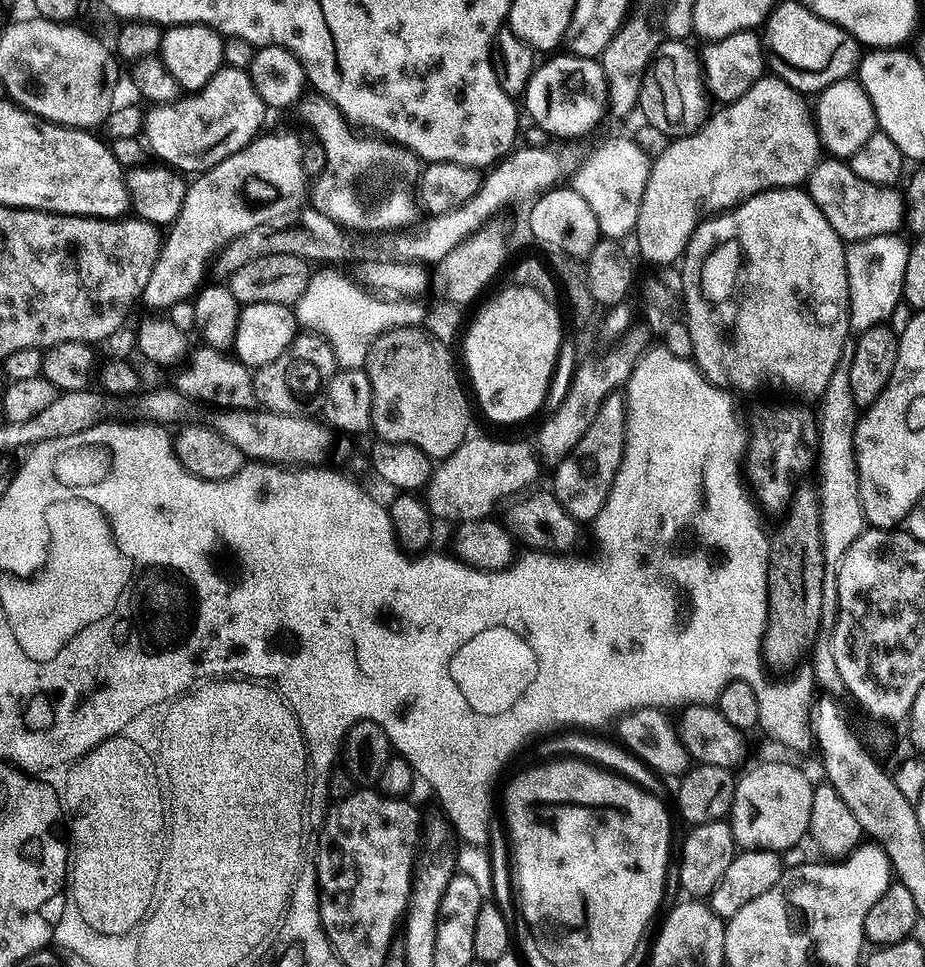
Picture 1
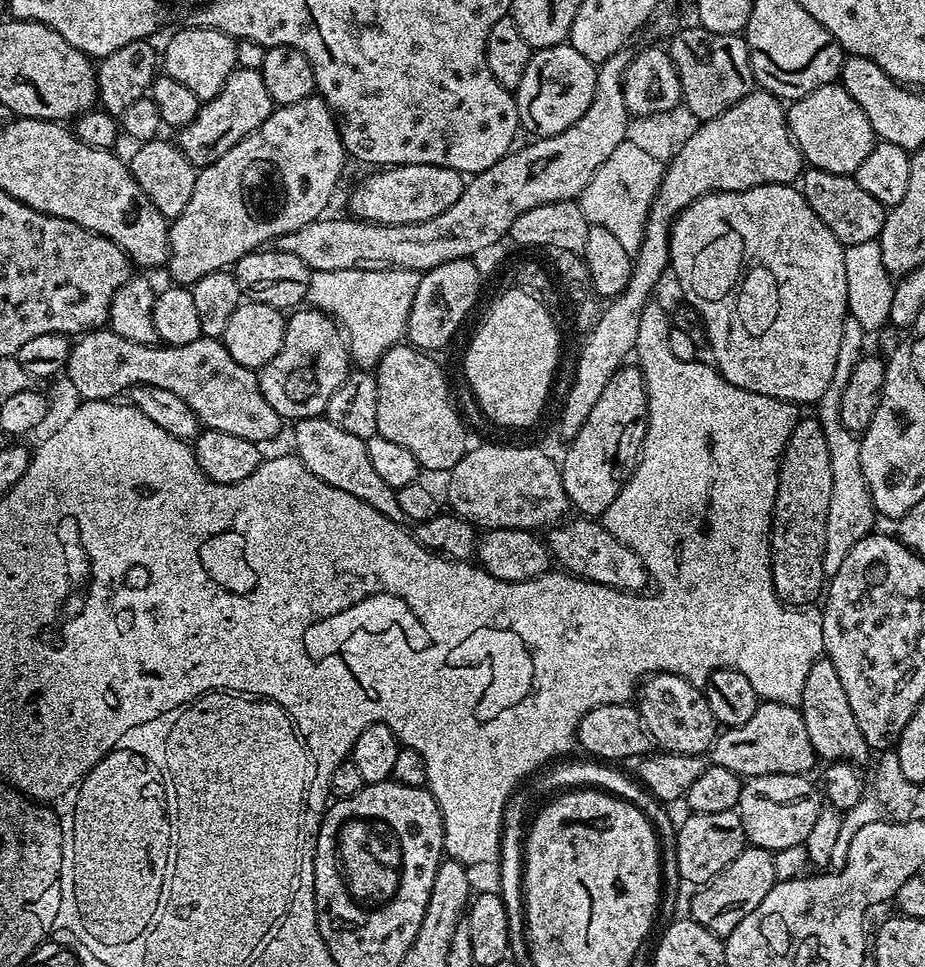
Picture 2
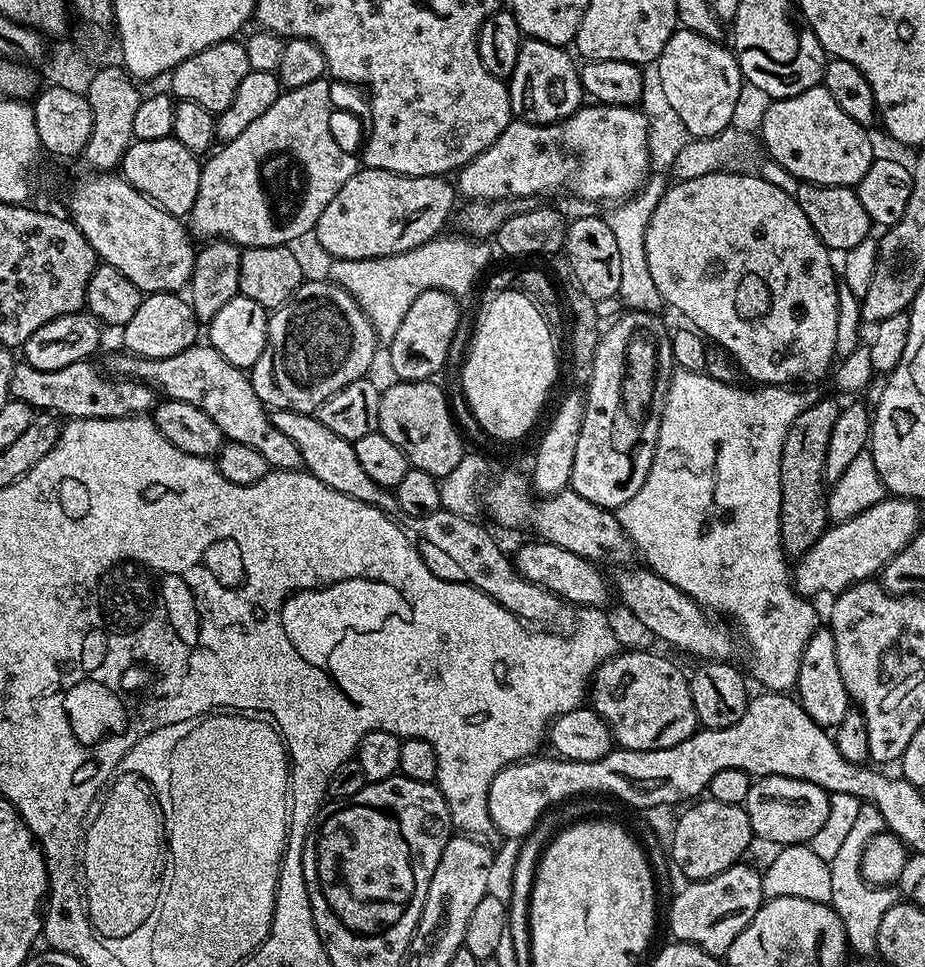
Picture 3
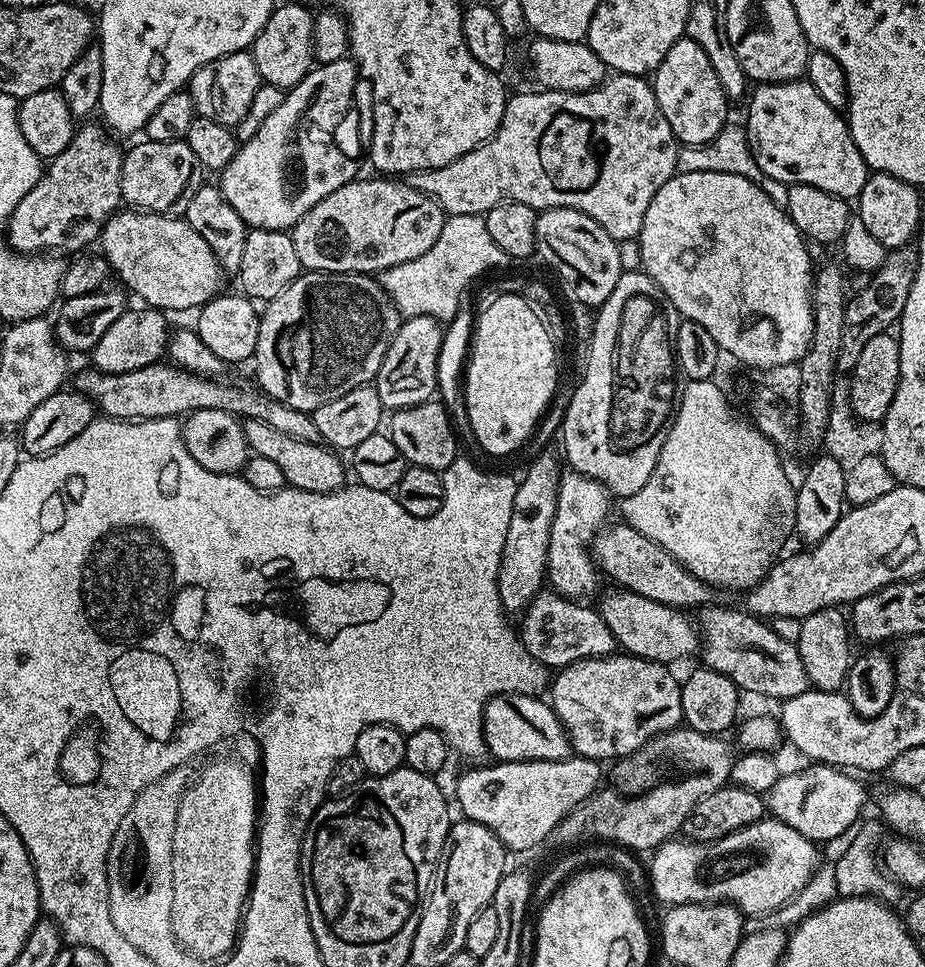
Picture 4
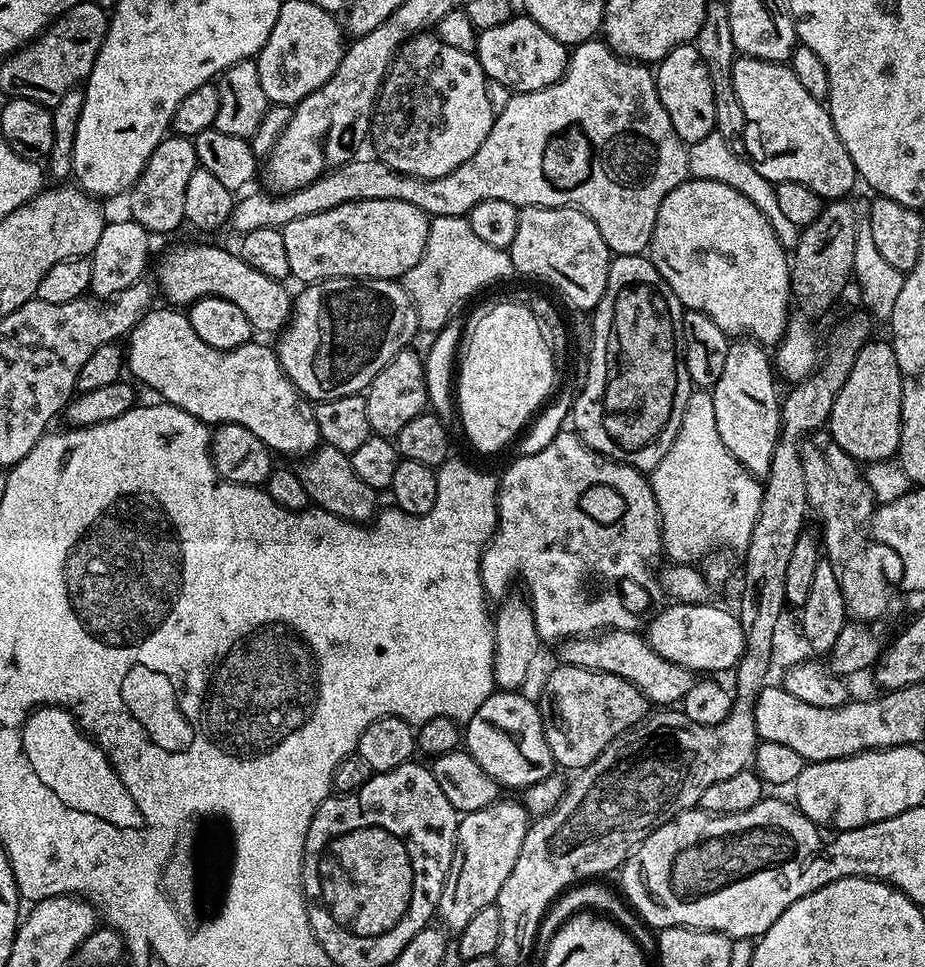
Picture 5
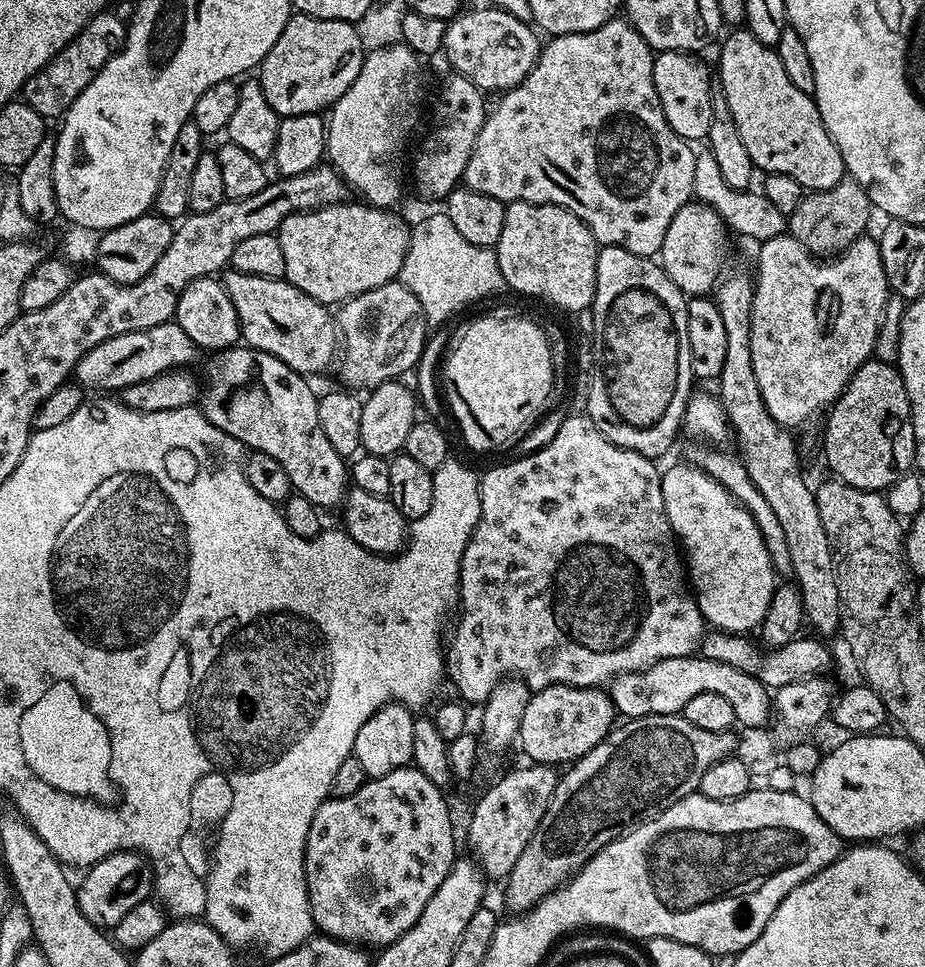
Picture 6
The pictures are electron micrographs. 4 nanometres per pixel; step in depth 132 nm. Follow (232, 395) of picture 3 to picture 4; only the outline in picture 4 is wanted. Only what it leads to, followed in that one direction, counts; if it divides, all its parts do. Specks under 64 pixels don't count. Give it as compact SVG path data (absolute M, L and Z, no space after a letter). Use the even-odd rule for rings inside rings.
M261 420L243 421L244 433L246 434L246 442L249 449L255 455L273 460L277 466L282 469L282 478L285 485L289 488L297 488L298 490L310 490L314 494L322 494L323 492L337 492L339 488L345 487L344 472L346 476L346 464L339 460L337 453L333 449L325 446L323 443L307 444L298 438L290 438L290 434L282 434L282 430L274 430L274 426L266 426L266 422Z

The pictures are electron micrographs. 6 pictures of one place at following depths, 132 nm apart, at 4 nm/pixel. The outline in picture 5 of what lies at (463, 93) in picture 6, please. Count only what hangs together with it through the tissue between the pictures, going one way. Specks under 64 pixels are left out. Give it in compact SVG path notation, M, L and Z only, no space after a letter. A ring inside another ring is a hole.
M417 34L410 37L400 45L400 50L396 53L396 59L392 61L388 75L384 77L380 87L380 95L374 101L374 111L371 113L370 119L372 119L372 148L376 151L373 152L375 159L382 161L386 166L390 166L402 174L422 178L423 180L442 178L446 174L458 170L458 166L462 166L462 162L474 158L474 153L480 149L482 142L486 142L486 134L490 134L492 129L494 107L492 108L492 96L488 93L488 88L490 89L490 81L484 75L482 66L476 61L473 53L454 50L450 46L446 46L446 42L442 42L435 34Z

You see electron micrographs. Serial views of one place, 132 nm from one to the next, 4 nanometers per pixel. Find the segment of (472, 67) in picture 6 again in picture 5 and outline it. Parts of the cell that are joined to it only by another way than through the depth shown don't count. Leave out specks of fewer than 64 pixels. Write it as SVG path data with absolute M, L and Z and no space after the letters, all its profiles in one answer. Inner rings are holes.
M513 14L502 26L490 26L477 35L474 55L493 85L501 84L515 94L542 90L558 83L568 65L570 48L546 34L546 30L526 14Z

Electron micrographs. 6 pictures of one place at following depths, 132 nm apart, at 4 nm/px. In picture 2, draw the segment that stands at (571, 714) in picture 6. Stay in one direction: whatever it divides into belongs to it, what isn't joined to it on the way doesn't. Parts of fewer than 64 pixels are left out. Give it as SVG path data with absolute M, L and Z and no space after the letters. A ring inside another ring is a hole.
M658 672L639 685L638 700L639 696L638 711L644 727L651 733L653 741L661 749L679 752L681 756L699 756L711 749L718 735L718 725L714 714L710 714L710 706L706 702L703 691L697 685L691 684L681 676L671 676L668 672Z

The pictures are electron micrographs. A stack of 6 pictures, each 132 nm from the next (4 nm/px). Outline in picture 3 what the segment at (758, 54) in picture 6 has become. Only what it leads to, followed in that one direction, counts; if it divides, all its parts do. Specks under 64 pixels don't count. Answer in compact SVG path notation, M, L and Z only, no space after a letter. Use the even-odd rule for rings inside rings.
M817 86L790 98L772 100L769 105L758 131L762 148L768 151L769 161L784 167L801 182L846 188L859 184L866 170L870 170L874 153L869 129L854 122L854 118L834 102L830 90Z

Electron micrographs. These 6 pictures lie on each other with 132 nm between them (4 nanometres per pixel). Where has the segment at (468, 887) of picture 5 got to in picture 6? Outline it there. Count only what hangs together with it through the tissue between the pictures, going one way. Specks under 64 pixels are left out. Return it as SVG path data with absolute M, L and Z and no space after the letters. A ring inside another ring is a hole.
M529 763L527 767L506 773L481 794L480 801L472 808L472 817L468 820L468 844L485 877L507 877L522 850L526 850L526 842L530 842L534 830L538 830L538 822L542 822L542 814L546 814L546 806L556 789L558 772L553 765Z

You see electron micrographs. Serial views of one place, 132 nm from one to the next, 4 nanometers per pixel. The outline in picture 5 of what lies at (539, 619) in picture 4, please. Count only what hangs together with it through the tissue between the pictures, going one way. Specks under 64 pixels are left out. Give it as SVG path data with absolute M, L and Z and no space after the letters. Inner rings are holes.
M605 630L599 634L559 641L556 652L560 664L589 668L595 672L614 674L633 684L652 706L676 706L681 703L694 683L694 674L678 662L666 662L662 654L654 654L640 632Z

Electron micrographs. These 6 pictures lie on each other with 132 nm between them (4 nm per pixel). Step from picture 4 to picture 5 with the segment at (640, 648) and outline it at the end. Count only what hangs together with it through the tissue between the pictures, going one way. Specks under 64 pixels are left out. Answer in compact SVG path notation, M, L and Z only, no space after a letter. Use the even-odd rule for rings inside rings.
M672 602L667 606L661 607L646 625L646 639L654 654L662 654L666 662L678 662L678 666L688 668L693 674L731 673L735 669L744 653L744 631L735 611L727 612L715 602Z

